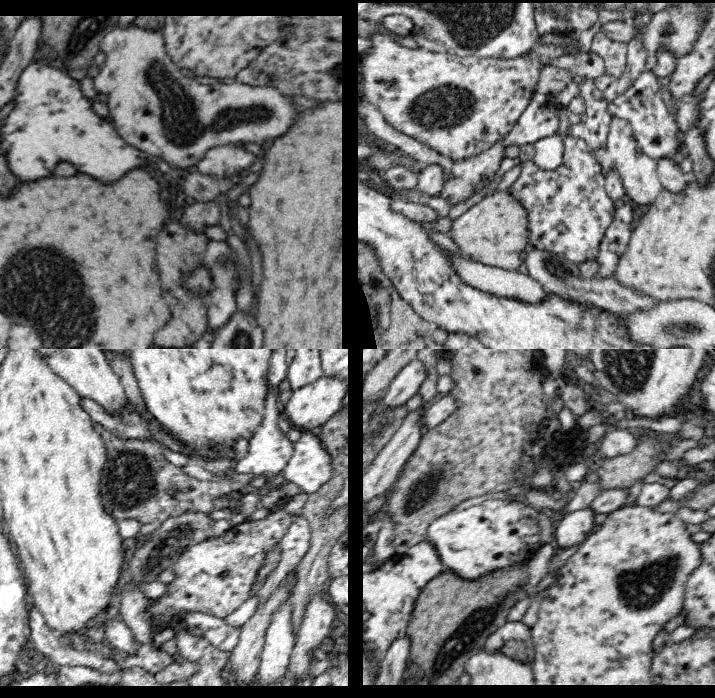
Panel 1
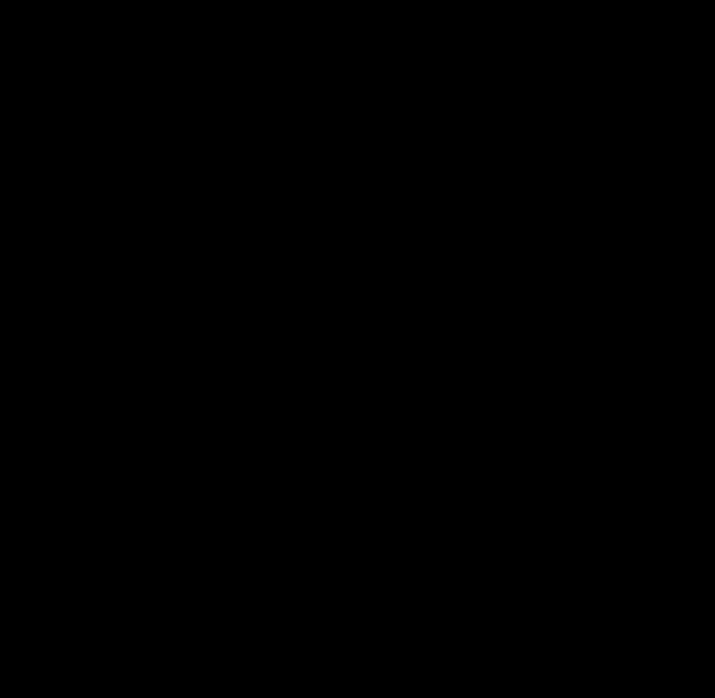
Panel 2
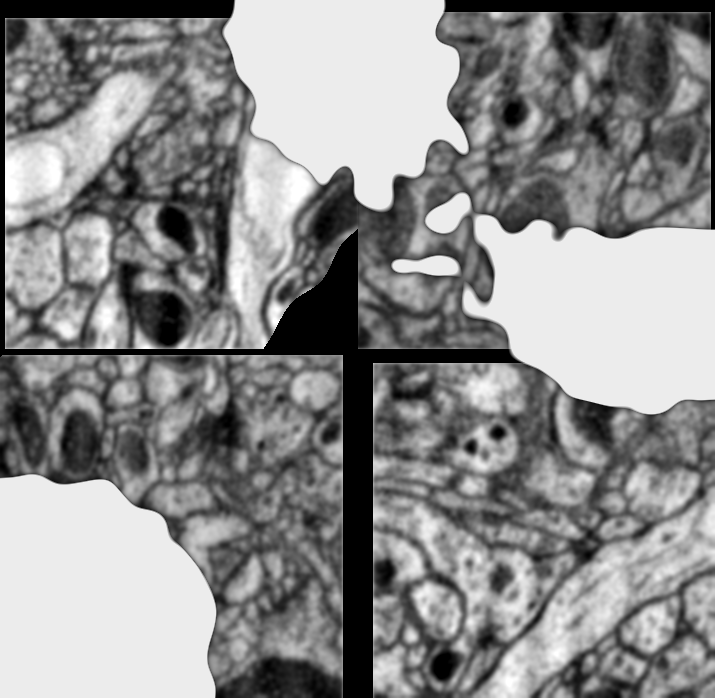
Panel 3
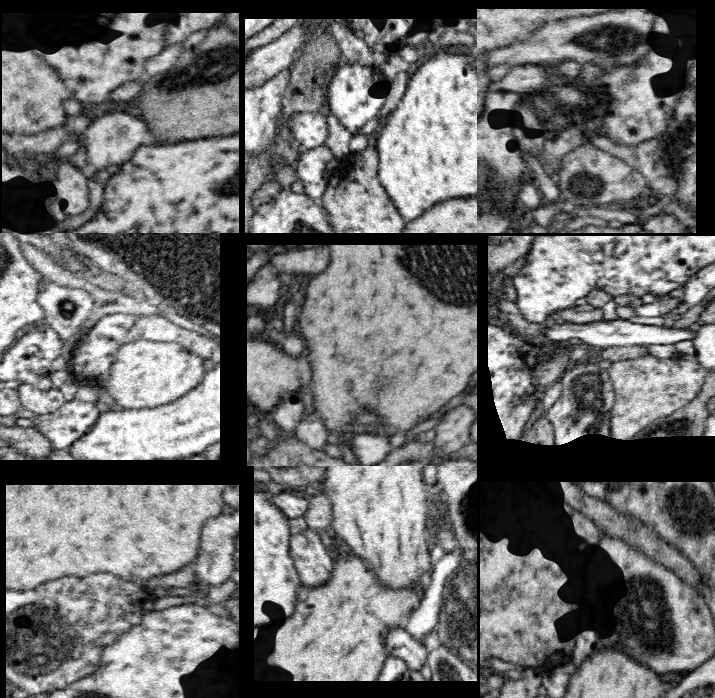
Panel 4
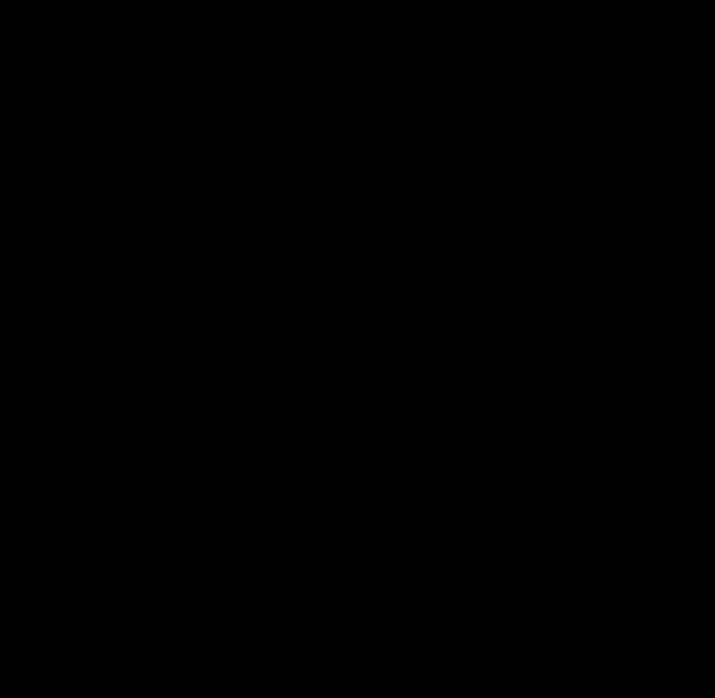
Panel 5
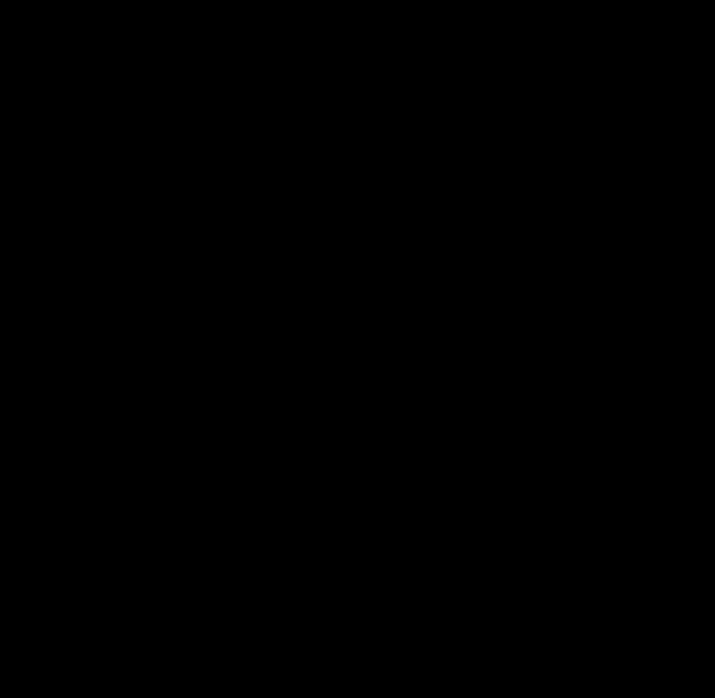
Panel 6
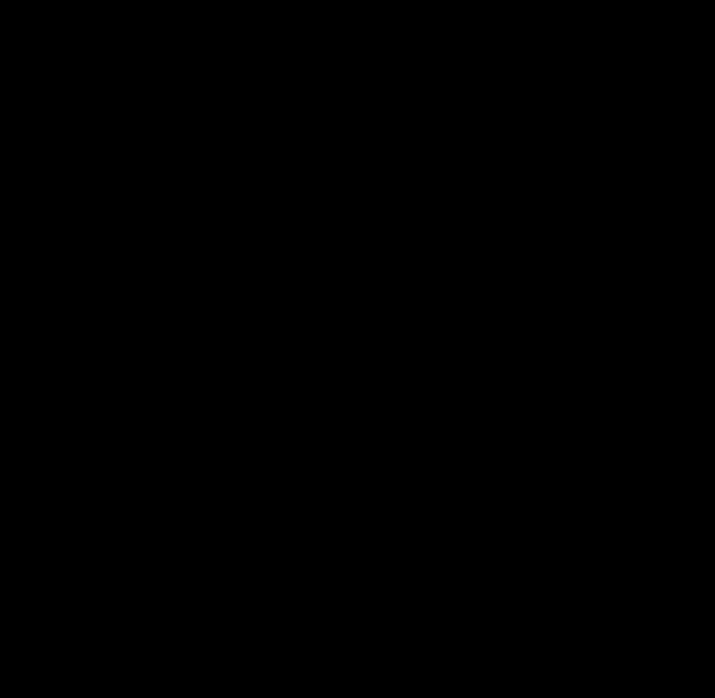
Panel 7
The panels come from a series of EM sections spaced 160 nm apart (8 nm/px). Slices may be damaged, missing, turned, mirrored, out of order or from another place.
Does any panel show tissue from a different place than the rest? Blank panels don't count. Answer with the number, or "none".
3

